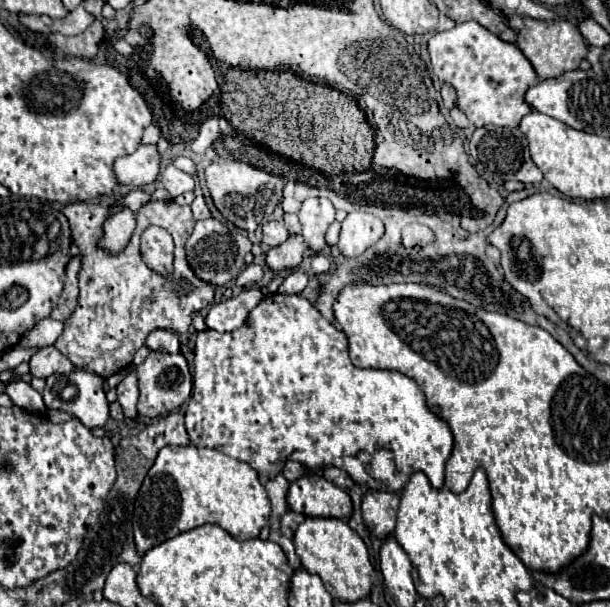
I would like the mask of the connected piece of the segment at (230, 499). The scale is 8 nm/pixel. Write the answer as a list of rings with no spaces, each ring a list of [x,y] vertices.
[[[167,445],[159,451],[135,501],[133,535],[137,555],[143,557],[163,541],[205,523],[223,527],[237,541],[255,539],[269,523],[269,515],[271,503],[265,487],[245,461],[233,459],[215,449]]]

